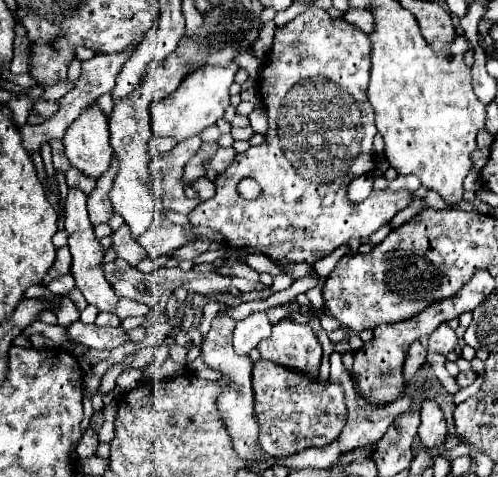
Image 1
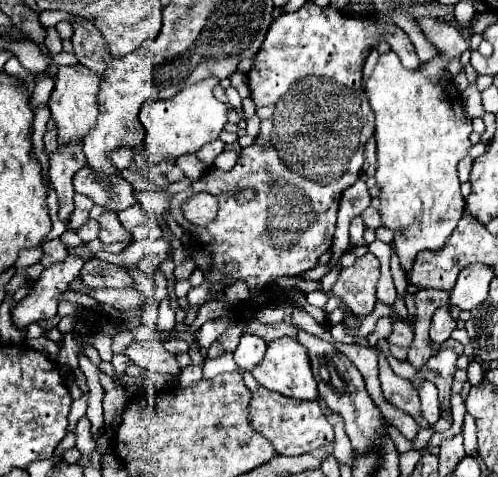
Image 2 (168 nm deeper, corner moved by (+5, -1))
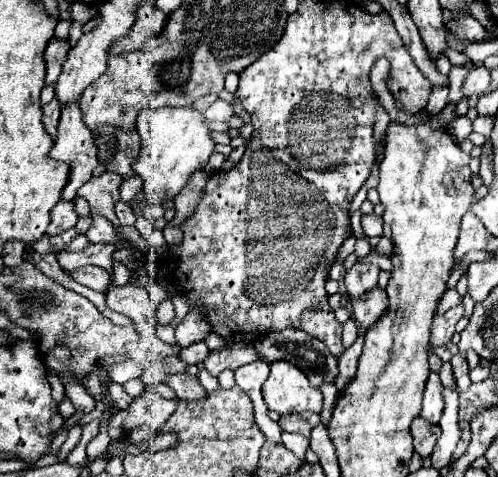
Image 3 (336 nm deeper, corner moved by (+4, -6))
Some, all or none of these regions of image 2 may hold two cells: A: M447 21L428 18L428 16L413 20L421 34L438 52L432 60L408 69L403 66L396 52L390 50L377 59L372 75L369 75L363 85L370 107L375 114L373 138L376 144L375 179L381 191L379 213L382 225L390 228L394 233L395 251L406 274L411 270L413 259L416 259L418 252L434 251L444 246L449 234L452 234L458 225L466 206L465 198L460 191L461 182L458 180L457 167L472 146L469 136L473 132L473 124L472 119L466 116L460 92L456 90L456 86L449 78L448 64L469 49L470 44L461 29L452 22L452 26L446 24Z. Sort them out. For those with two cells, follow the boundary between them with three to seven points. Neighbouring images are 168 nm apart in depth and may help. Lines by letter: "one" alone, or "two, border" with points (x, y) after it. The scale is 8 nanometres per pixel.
A: one

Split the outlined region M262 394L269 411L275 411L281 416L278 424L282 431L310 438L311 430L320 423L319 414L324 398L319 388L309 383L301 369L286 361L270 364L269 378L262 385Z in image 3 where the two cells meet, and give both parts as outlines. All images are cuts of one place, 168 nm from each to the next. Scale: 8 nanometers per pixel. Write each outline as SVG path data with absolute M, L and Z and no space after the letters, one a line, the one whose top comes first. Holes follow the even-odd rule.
M286 361L270 364L269 378L262 385L262 394L269 411L275 411L280 416L306 411L320 414L324 402L319 388L315 388L309 383L301 369Z
M309 411L282 415L278 422L282 431L301 434L308 438L311 436L311 430L313 427L319 423L319 414L314 414Z

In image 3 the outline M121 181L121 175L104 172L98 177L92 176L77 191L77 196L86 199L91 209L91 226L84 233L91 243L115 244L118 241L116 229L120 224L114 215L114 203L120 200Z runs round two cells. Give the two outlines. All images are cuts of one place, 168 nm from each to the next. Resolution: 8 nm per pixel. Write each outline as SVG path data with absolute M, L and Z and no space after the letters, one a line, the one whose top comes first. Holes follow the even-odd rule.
M104 172L98 177L89 179L77 191L78 197L83 197L89 203L91 214L99 214L106 221L110 221L117 229L120 224L114 215L114 203L120 200L119 185L121 175L112 172Z
M92 214L91 226L84 234L91 243L115 244L118 241L114 225L99 214Z

